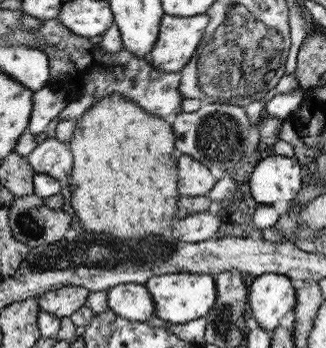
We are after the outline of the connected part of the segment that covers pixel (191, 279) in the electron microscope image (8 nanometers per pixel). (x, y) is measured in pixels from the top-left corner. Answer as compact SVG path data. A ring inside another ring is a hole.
M167 273L150 277L144 286L149 289L154 301L154 317L173 324L185 324L205 317L212 311L217 299L216 284L209 274Z

